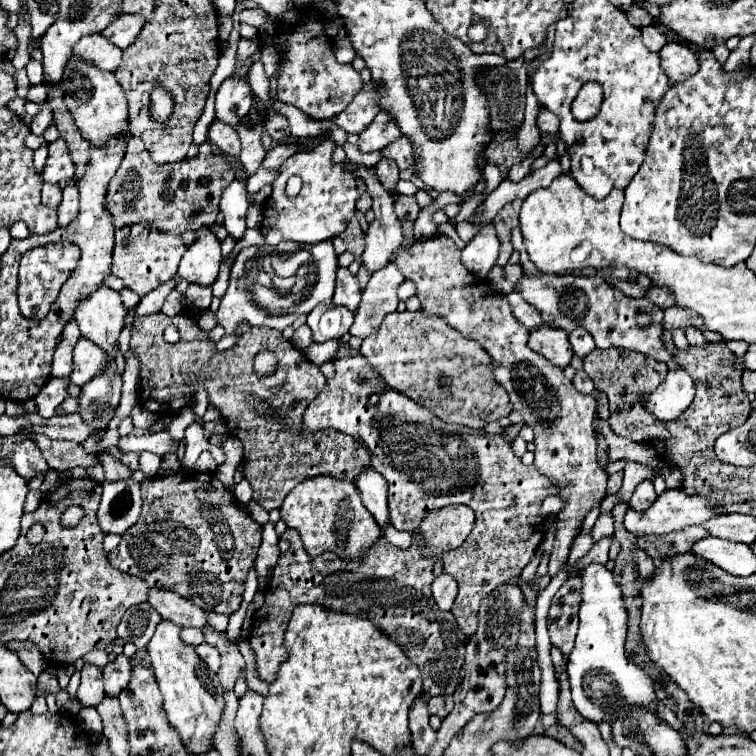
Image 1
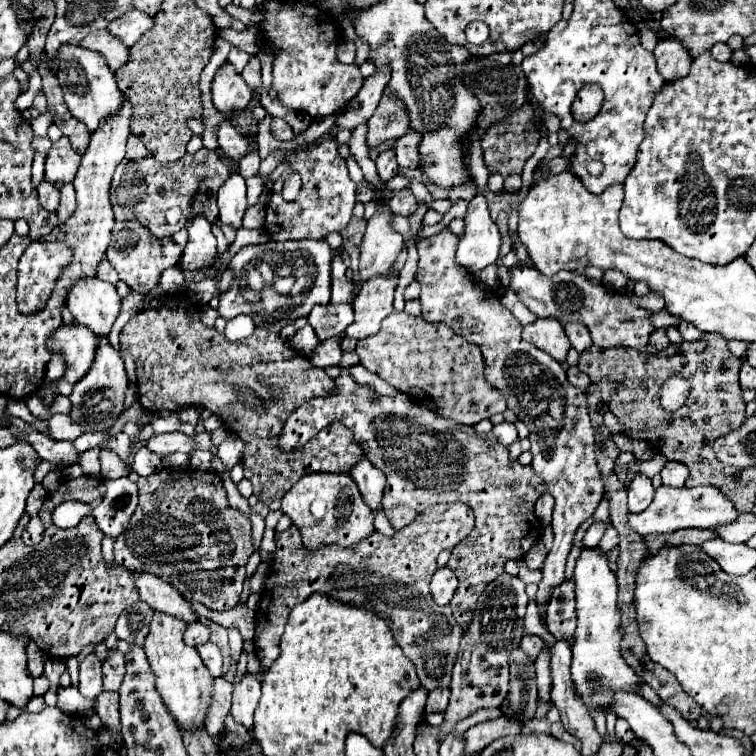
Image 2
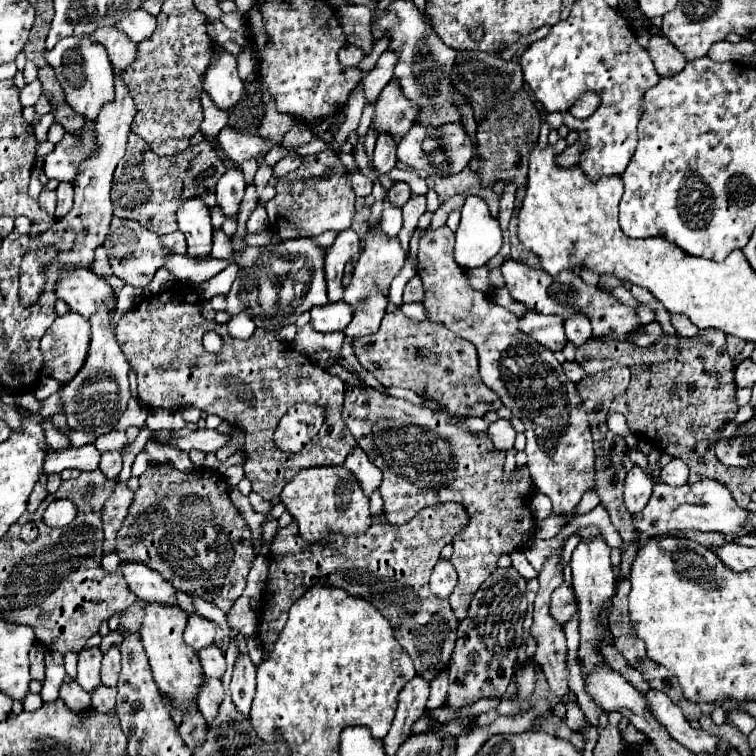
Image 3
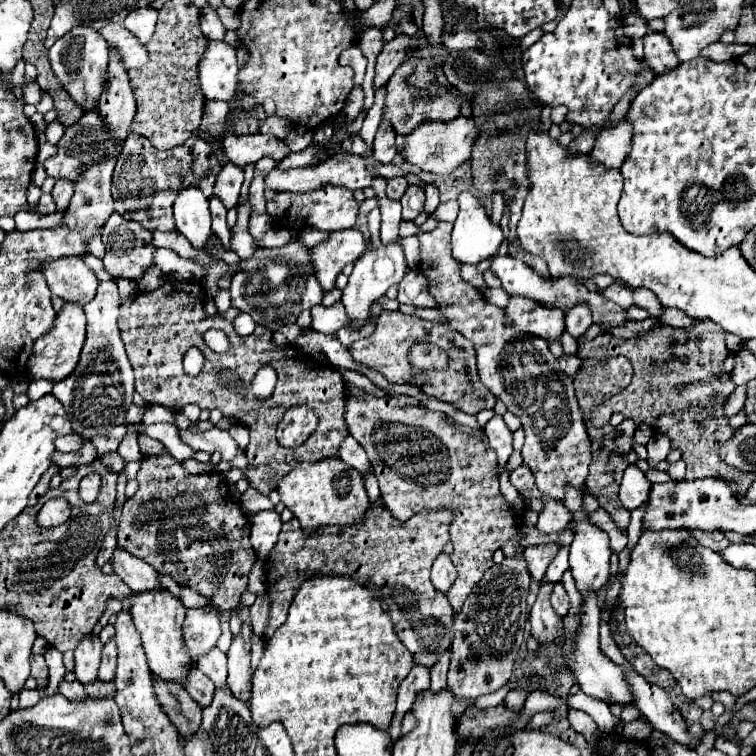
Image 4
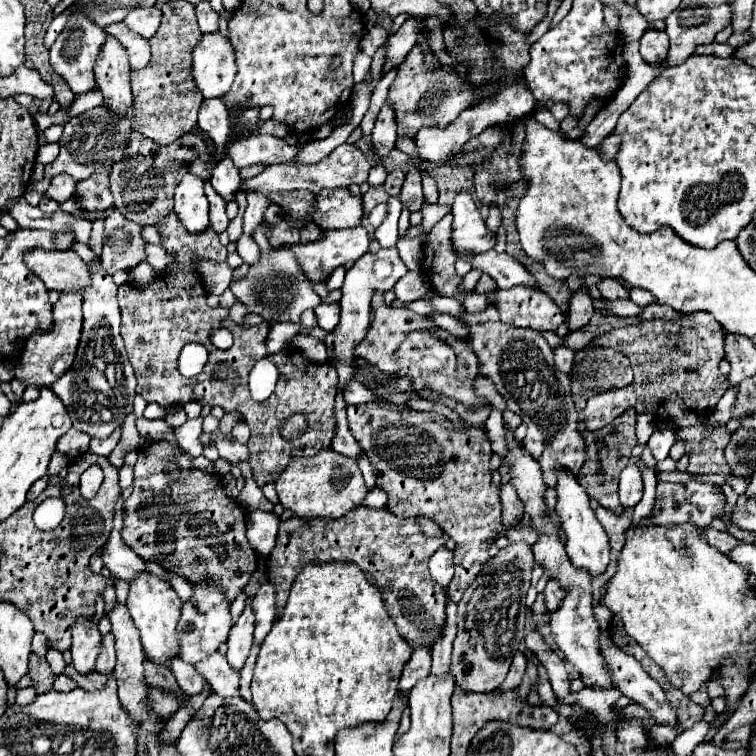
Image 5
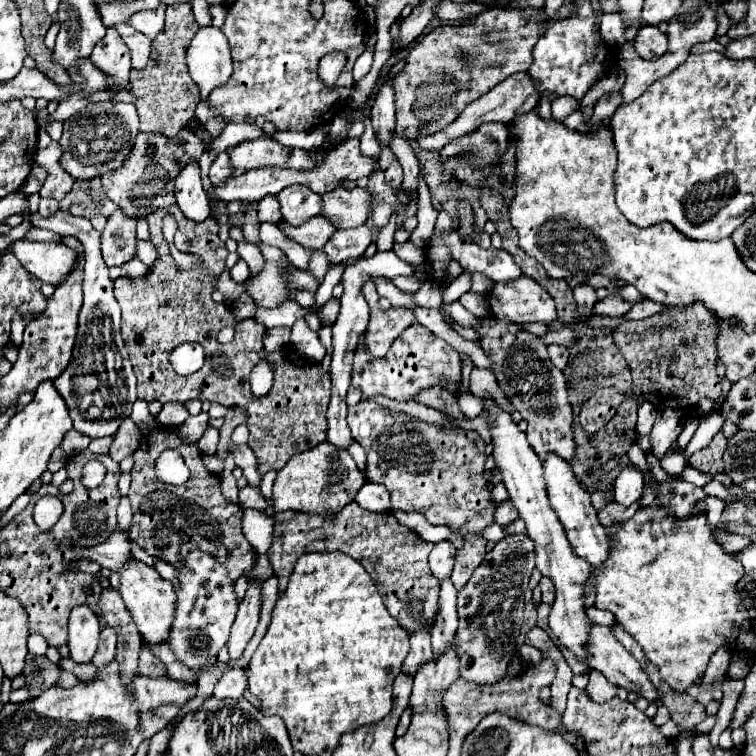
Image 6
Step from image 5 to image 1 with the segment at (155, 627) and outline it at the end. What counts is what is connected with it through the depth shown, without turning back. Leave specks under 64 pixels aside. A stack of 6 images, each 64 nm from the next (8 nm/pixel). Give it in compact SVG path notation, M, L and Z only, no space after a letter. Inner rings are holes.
M162 620L152 640L148 642L146 652L150 656L156 682L164 696L164 710L168 714L170 724L178 730L188 752L198 754L198 752L210 750L212 746L212 736L220 720L220 712L224 708L224 702L220 696L222 684L214 672L208 672L208 666L202 662L196 650L192 646L186 646L180 640L180 632L182 632L182 626L172 624L170 620Z

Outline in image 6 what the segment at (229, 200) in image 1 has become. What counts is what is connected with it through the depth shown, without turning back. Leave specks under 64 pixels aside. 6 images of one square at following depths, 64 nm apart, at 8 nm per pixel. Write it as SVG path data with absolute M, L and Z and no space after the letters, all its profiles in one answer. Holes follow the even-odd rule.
M222 152L210 166L210 180L212 184L220 184L220 180L228 180L228 176L232 176L232 166L228 160L228 152Z

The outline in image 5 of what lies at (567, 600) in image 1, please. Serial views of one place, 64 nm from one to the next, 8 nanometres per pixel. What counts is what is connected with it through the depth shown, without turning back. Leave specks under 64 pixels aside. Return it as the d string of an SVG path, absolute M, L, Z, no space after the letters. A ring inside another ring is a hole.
M550 580L550 582L546 584L546 588L544 588L546 608L548 608L550 612L554 612L556 606L560 604L560 596L562 596L562 592L560 592L560 584L556 584L556 580Z

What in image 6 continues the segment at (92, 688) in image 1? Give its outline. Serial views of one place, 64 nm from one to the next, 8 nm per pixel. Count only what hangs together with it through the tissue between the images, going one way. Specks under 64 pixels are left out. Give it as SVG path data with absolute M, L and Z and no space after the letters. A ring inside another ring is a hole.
M88 604L74 606L68 620L68 648L76 662L90 662L98 644L100 624L98 616Z

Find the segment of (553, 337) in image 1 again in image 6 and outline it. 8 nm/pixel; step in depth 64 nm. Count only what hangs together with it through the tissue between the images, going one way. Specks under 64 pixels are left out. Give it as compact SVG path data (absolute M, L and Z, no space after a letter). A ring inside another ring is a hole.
M520 276L514 282L496 282L490 290L490 310L504 322L552 322L556 320L556 304L552 296L532 278Z

